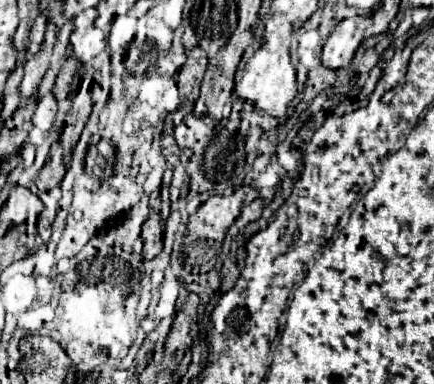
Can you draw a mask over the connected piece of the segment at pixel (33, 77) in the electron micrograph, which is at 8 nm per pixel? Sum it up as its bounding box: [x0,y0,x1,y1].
[19,20,57,98]

